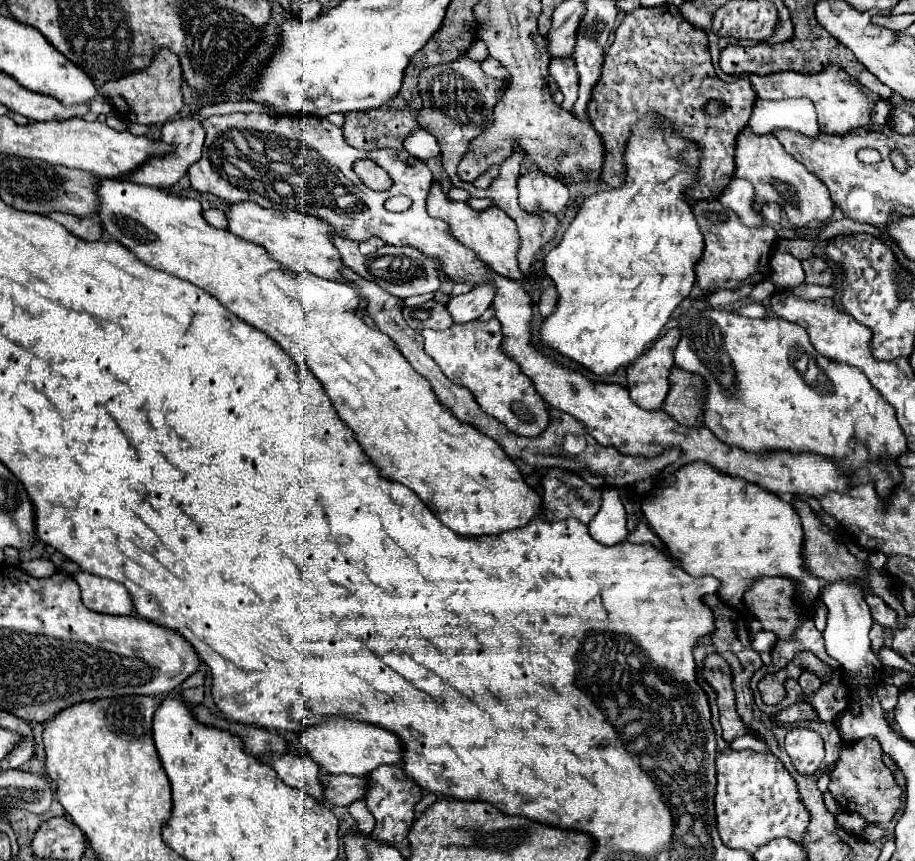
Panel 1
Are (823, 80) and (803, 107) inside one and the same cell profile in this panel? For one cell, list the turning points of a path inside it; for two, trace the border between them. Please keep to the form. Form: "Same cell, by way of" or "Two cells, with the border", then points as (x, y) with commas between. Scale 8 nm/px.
Two cells, with the border (757, 98), (763, 100), (784, 100), (789, 98), (810, 99), (810, 101), (814, 103), (815, 112), (818, 114), (818, 125), (820, 126), (821, 133)

